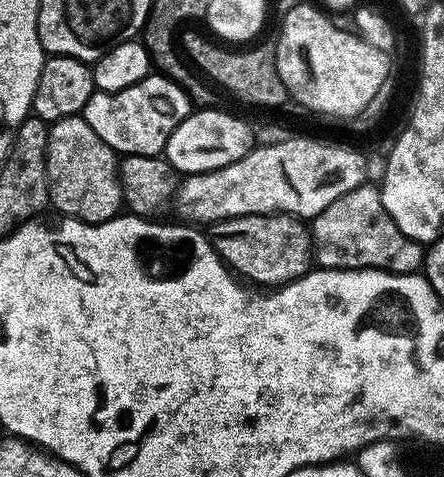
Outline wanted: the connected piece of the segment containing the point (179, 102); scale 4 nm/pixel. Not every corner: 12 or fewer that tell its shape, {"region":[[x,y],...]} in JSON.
{"region":[[164,74],[95,90],[87,126],[122,157],[161,156],[189,117]]}

